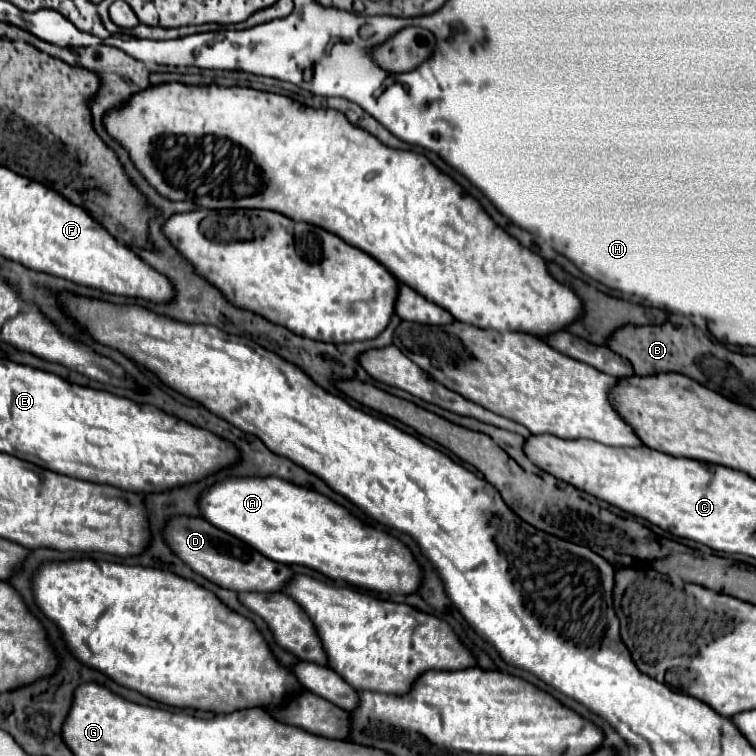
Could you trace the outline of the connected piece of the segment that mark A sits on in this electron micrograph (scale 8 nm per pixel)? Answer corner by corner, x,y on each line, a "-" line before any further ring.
227,477
225,481
215,483
201,495
201,511
203,517
211,521
211,525
239,537
241,541
247,541
261,555
277,563
305,565
309,569
323,573
329,579
341,579
355,587
363,587
379,593
411,595
419,591
421,587
419,583
423,581
421,567
417,565
409,547
405,547
399,539
395,539
393,535
389,535
379,527
365,525
363,521
359,521
355,515
351,515
345,507
337,505
329,497
277,477
265,477
265,479

